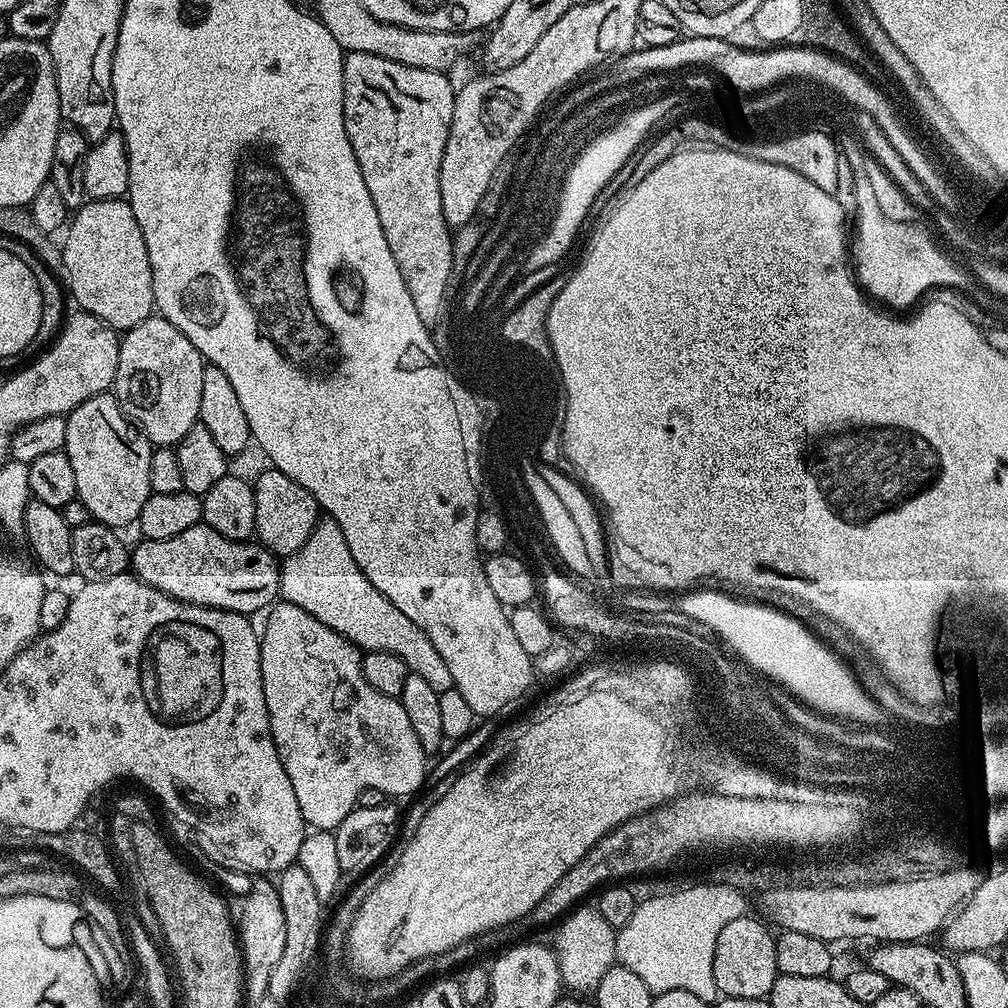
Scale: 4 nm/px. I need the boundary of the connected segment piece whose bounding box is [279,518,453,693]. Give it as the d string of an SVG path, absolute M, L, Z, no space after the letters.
M330 518L317 520L310 538L306 538L301 548L283 557L279 599L306 610L306 614L314 614L318 622L330 626L330 630L342 634L342 638L364 652L398 654L398 658L406 662L409 673L426 678L436 692L453 687L450 669L442 662L438 650L434 650L434 642L430 642L430 638L426 638L426 634L422 634L422 630L418 630L418 626L362 574L358 562L354 562L354 554L350 554L350 546L346 546L346 537L338 522Z

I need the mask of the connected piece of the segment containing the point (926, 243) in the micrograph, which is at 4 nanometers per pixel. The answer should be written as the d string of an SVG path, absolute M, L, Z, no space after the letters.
M864 180L854 186L854 193L857 216L856 232L854 228L850 240L850 260L860 287L873 301L892 310L908 310L931 288L970 288L969 279L960 275L956 267L948 267L945 260L940 260L941 249L934 240L918 238L912 228L896 228L896 224L888 224L888 220L876 212L876 200L870 199Z

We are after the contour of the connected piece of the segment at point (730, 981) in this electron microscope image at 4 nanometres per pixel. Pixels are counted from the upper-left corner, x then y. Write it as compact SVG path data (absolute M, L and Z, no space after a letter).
M745 914L734 918L734 922L729 922L722 934L718 934L718 946L714 946L712 980L721 997L764 998L771 993L778 975L776 936L768 933L769 925L763 919L760 920Z

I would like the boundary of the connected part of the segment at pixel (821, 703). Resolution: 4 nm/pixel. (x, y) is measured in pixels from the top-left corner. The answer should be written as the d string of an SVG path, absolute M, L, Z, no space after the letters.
M688 592L676 604L677 610L682 615L689 616L693 620L693 625L699 626L701 622L707 621L712 627L720 629L720 632L728 637L728 640L732 641L748 660L766 672L771 672L772 676L776 676L777 684L787 689L801 704L848 726L879 725L879 720L884 716L883 710L876 705L875 698L870 693L864 692L863 686L852 677L851 670L844 665L847 663L810 632L800 620L787 611L779 612L779 607L771 607L767 608L764 604L747 604L744 600L723 596L720 592Z

